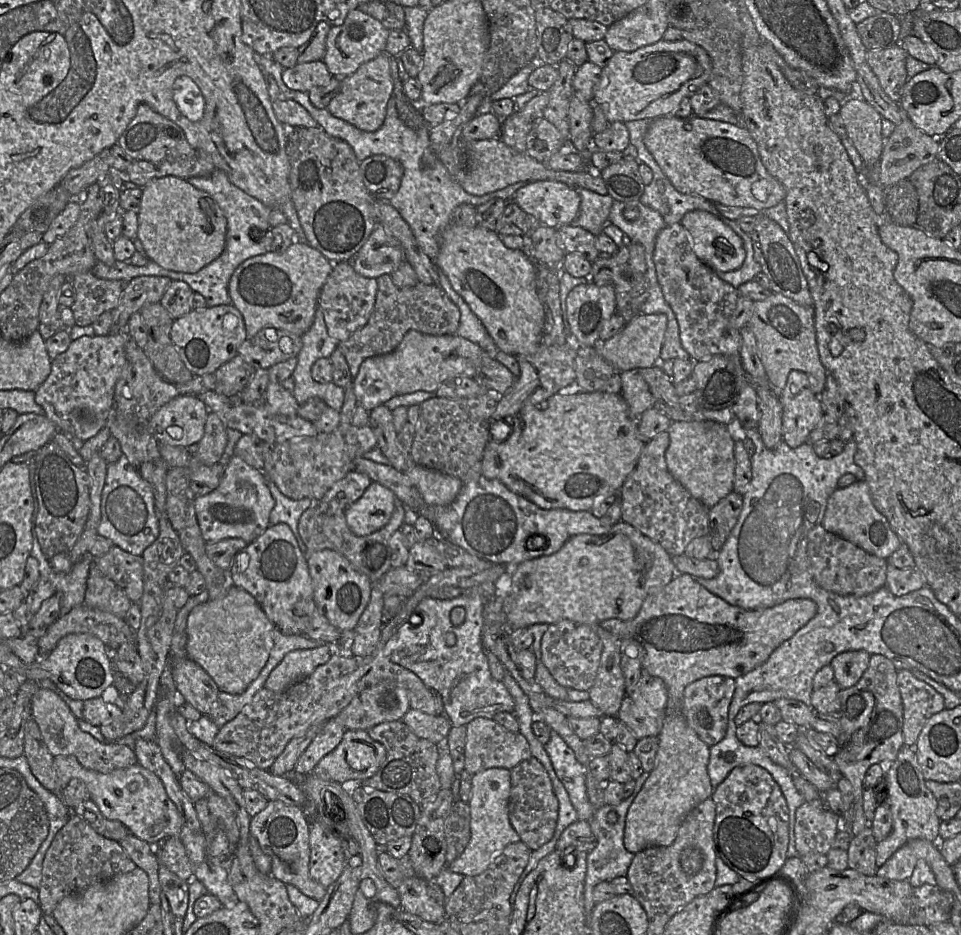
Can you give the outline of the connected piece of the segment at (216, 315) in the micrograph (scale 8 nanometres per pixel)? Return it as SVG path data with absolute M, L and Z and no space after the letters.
M232 304L192 309L173 321L170 337L186 367L195 375L215 373L226 362L238 355L240 345L246 340L246 328L242 314Z

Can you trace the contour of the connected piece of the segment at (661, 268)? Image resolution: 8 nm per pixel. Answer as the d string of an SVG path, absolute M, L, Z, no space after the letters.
M680 223L659 231L653 261L663 297L677 319L681 344L691 360L707 361L715 355L740 358L740 330L732 328L729 323L739 296L737 288L721 280L713 269L696 257Z

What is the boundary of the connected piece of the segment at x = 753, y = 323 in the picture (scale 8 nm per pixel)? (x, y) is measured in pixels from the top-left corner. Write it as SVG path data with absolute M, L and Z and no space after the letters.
M772 293L766 299L753 303L746 326L755 336L758 355L769 383L776 391L785 388L789 372L798 370L806 374L812 392L817 396L821 394L827 371L817 349L813 304L812 307L804 307L780 293Z

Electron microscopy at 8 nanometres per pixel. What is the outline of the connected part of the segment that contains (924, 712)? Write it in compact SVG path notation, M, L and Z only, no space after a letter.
M906 669L898 670L897 683L903 702L903 742L914 746L927 721L945 709L944 697Z

